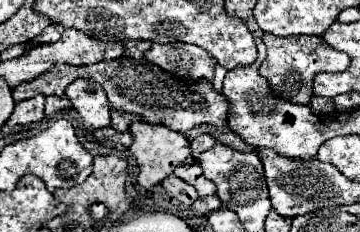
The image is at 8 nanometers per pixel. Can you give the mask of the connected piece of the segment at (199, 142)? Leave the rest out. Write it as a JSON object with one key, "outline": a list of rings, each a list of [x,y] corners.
{"outline":[[[200,134],[200,136],[196,136],[196,138],[190,142],[192,154],[190,154],[188,160],[190,160],[190,162],[196,162],[196,158],[198,158],[202,152],[210,150],[214,144],[216,144],[216,138],[214,138],[212,134]]]}

